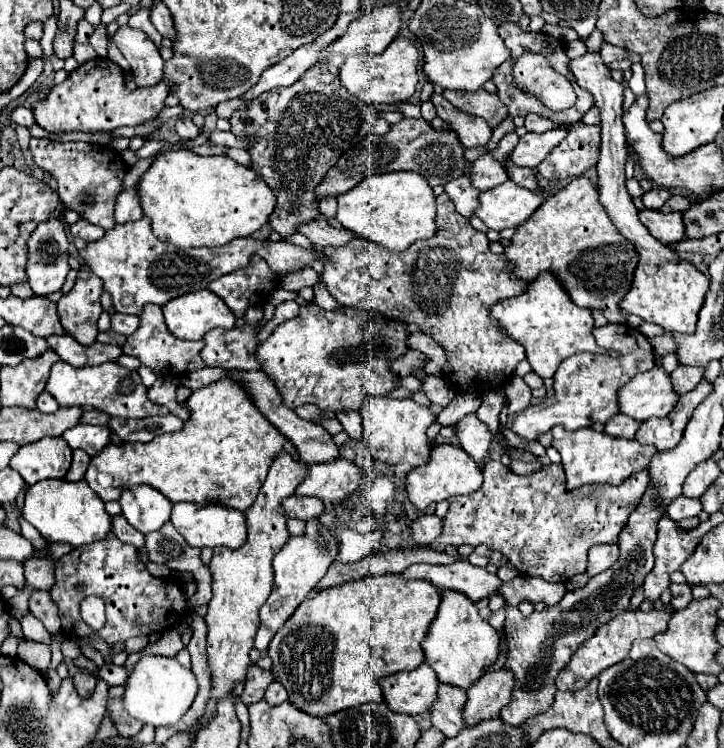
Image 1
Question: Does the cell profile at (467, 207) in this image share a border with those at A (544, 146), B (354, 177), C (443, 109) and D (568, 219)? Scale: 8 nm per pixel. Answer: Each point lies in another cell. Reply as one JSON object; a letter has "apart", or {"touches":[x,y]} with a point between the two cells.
{"A":"apart","B":{"touches":[453,179]},"C":"apart","D":"apart"}

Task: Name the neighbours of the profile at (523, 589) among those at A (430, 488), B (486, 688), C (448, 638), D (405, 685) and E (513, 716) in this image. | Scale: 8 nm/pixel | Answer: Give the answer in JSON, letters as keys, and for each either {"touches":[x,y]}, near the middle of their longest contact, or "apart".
{"A":"apart","B":"apart","C":"apart","D":"apart","E":{"touches":[557,601]}}

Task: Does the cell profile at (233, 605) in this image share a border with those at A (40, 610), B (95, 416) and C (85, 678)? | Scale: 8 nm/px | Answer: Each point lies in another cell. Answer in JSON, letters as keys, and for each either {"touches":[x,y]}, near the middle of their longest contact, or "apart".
{"A":"apart","B":"apart","C":"apart"}

